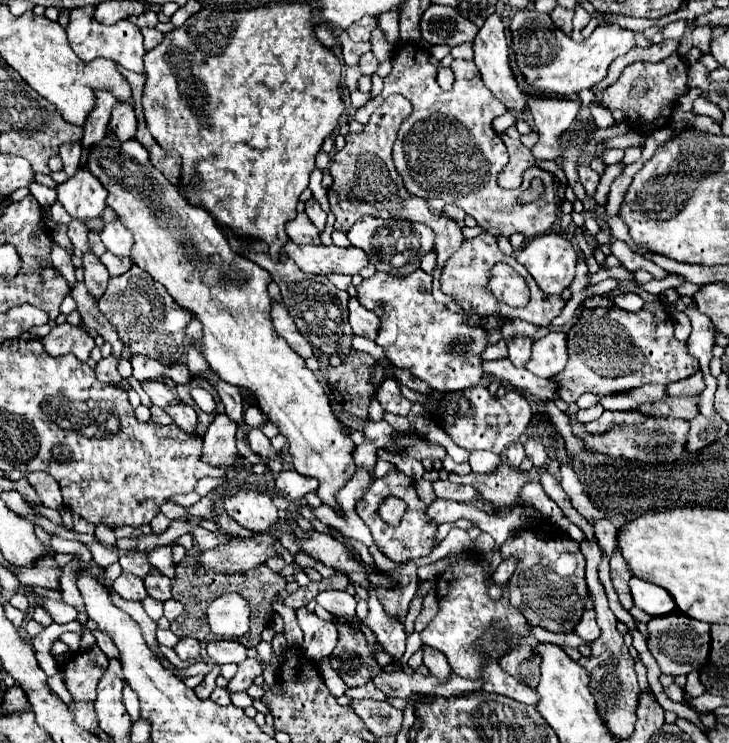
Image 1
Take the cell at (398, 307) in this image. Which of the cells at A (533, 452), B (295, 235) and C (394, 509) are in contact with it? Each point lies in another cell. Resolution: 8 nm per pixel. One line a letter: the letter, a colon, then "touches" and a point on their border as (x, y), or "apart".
A: apart
B: apart
C: apart

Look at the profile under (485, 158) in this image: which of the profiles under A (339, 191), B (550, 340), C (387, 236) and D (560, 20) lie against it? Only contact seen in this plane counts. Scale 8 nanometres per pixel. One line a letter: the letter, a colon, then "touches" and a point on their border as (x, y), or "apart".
A: touches (396, 139)
B: apart
C: apart
D: apart

